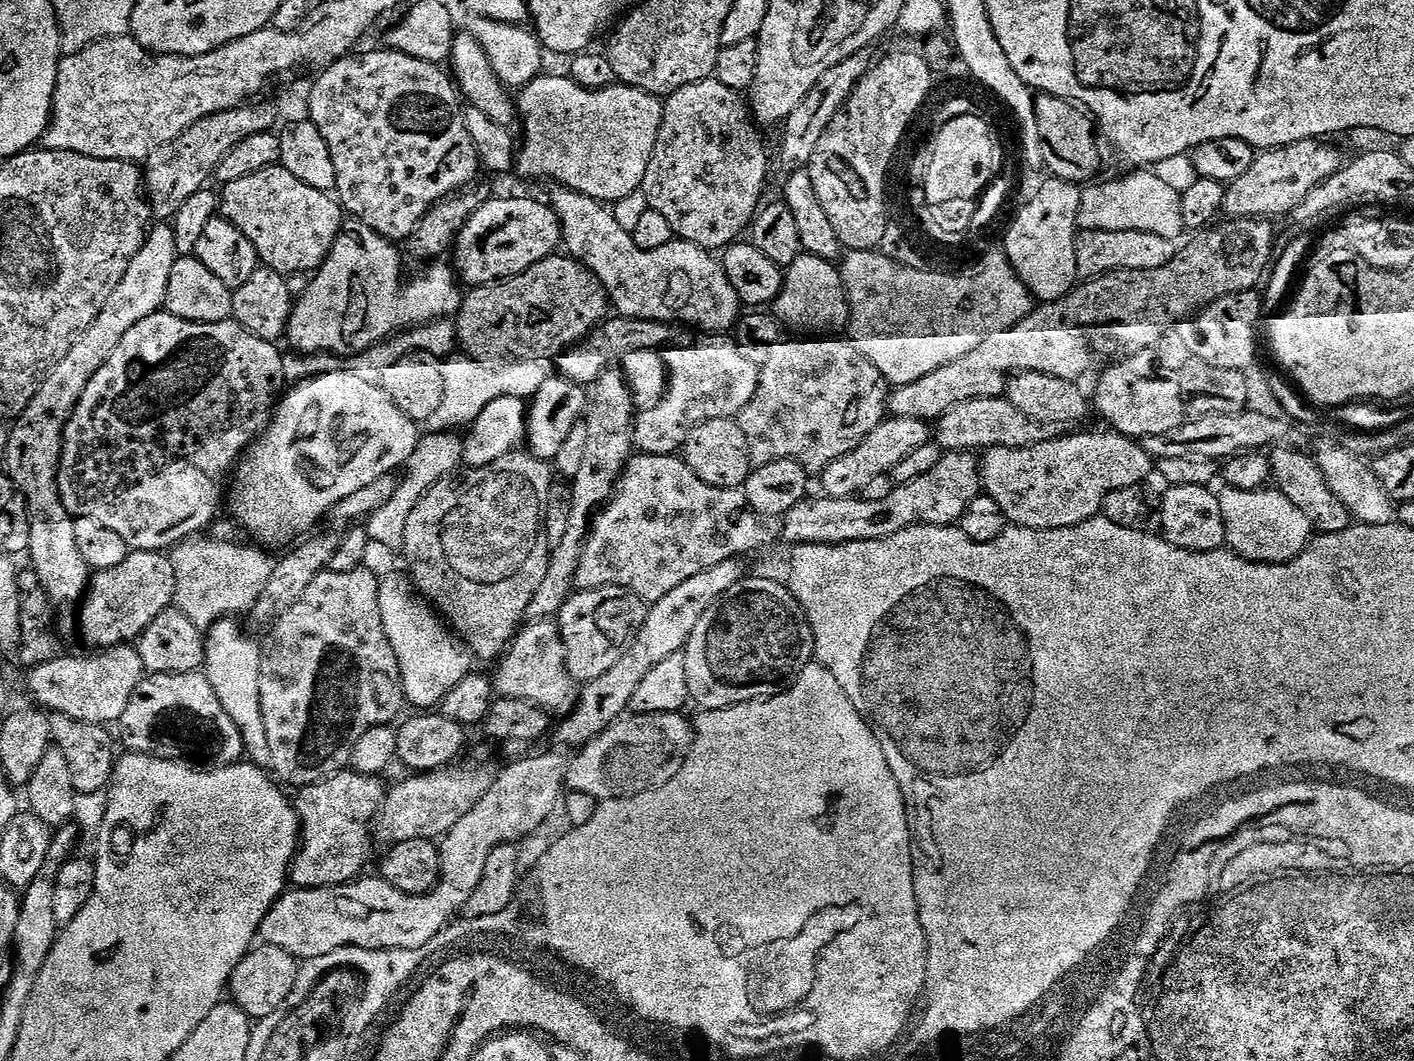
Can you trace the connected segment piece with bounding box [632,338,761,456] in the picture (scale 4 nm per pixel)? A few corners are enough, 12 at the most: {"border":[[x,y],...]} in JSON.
{"border":[[728,338],[663,353],[668,386],[637,411],[632,443],[679,453],[714,419],[739,417],[761,369]]}

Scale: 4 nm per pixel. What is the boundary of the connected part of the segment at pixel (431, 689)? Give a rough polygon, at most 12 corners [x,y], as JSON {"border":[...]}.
{"border":[[400,572],[378,606],[407,703],[432,710],[474,657]]}

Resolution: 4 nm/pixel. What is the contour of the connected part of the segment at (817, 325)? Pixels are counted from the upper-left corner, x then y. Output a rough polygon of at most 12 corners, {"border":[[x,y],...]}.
{"border":[[800,255],[774,312],[785,325],[836,334],[850,305],[837,265]]}

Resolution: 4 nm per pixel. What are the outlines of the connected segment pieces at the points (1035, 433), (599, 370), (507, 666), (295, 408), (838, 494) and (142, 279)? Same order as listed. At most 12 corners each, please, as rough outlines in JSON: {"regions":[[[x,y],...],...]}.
{"regions":[[[1004,396],[956,404],[934,424],[945,452],[1049,439]],[[609,319],[559,353],[559,375],[589,386],[627,352],[660,350],[681,329]],[[559,623],[521,627],[494,675],[501,697],[545,710],[571,698]],[[350,372],[293,383],[226,508],[295,541],[414,454],[418,424]],[[886,418],[825,468],[824,496],[852,498],[930,442],[923,420]],[[151,227],[93,333],[123,334],[165,305],[178,254]]]}

